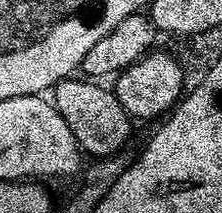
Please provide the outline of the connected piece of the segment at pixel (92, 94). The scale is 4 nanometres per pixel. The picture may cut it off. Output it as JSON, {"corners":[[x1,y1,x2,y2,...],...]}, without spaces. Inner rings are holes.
{"corners":[[68,78,60,80,53,89,55,108,68,123,78,147,87,156,91,155,91,158,122,153,131,136,131,124,133,125,132,117,128,116,121,102,117,102,114,91,110,87,102,88,99,84,102,83,87,78]]}

